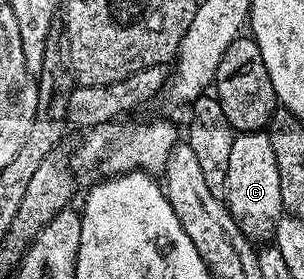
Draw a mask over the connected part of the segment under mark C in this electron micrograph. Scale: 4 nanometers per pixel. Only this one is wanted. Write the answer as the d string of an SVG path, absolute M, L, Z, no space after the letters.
M241 131L233 138L231 163L223 186L223 201L233 216L242 236L254 241L274 236L277 223L283 217L279 173L273 158L273 139L265 131Z

